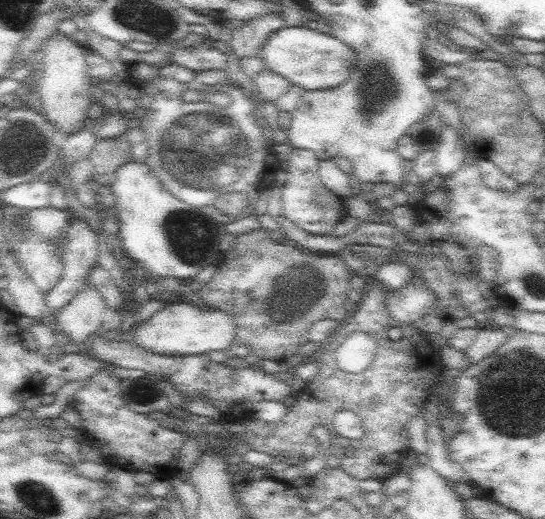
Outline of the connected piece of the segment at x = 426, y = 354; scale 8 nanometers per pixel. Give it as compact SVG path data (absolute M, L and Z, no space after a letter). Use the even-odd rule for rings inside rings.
M374 280L369 288L363 292L360 302L351 307L350 315L338 327L335 335L322 346L322 349L320 347L316 348L316 351L324 353L318 359L314 359L316 365L318 365L318 374L314 376L314 379L306 382L304 388L295 395L296 402L291 407L287 407L286 414L280 420L274 422L264 422L264 420L258 420L257 418L253 420L236 419L235 422L239 422L244 426L244 434L240 435L239 438L246 441L252 449L264 451L268 455L274 455L274 457L277 457L278 463L287 464L289 467L295 464L299 465L323 452L334 454L340 459L340 466L351 477L359 481L370 480L371 478L384 481L401 470L401 461L405 458L404 456L415 452L410 447L408 423L420 411L425 411L424 405L426 405L426 401L428 401L434 385L442 382L441 374L443 373L444 366L440 362L440 353L432 346L432 342L428 340L426 333L414 326L414 324L400 323L390 316L390 310L388 310L388 306L386 305L387 298L385 286ZM396 326L401 327L403 335L399 340L393 341L388 337L388 329ZM354 331L363 331L371 335L376 339L377 343L377 352L373 363L359 374L351 374L340 369L337 367L335 361L335 351L348 335L354 333ZM344 410L355 411L358 417L360 417L360 421L362 421L362 427L364 427L364 436L362 438L347 441L348 445L354 447L354 455L350 455L349 457L345 454L345 442L341 440L340 435L334 431L333 427L334 417L336 417L339 411ZM316 426L328 429L332 445L327 450L322 449L321 443L316 437ZM381 456L386 457L386 460L380 461L379 457Z

